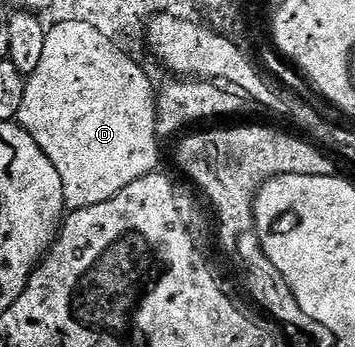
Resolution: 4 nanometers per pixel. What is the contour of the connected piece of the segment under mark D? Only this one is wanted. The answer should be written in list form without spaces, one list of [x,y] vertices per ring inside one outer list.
[[[65,21],[54,22],[45,32],[43,43],[42,60],[39,66],[31,74],[28,74],[25,83],[23,102],[20,103],[20,109],[16,115],[16,122],[25,129],[59,173],[63,182],[64,201],[68,210],[82,209],[83,207],[95,206],[96,203],[106,202],[113,198],[124,187],[137,182],[140,178],[154,172],[160,165],[159,163],[159,138],[157,136],[157,97],[156,86],[153,85],[150,77],[145,73],[145,67],[134,61],[130,52],[125,52],[118,42],[109,40],[85,21]]]

